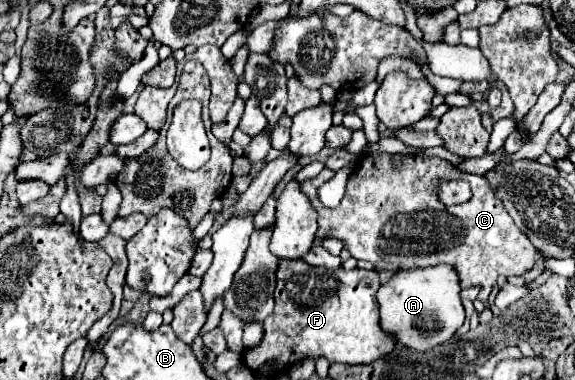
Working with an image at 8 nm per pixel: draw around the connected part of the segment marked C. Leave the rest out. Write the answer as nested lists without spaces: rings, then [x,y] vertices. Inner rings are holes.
[[[366,154],[356,164],[354,172],[348,178],[346,194],[338,208],[326,208],[318,200],[318,188],[320,184],[328,182],[334,176],[332,170],[324,168],[316,178],[302,182],[304,194],[312,200],[314,208],[318,210],[318,236],[336,236],[346,242],[348,252],[356,260],[368,260],[374,264],[376,270],[402,270],[402,268],[424,268],[434,266],[440,262],[456,266],[460,274],[460,286],[474,288],[480,286],[478,300],[486,302],[492,286],[496,284],[498,276],[522,276],[534,266],[536,250],[528,242],[528,238],[522,234],[522,230],[512,222],[510,214],[506,212],[504,204],[496,194],[492,192],[488,180],[478,174],[466,174],[456,170],[450,162],[436,158],[436,156],[406,156],[400,166],[392,166],[392,154]],[[440,178],[462,178],[470,180],[474,198],[466,204],[458,206],[444,206],[436,198],[436,182]]]

